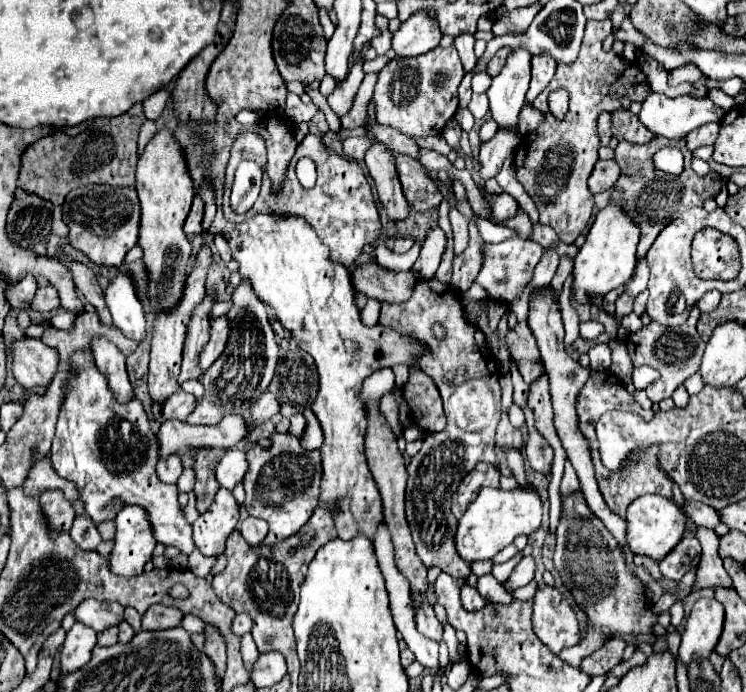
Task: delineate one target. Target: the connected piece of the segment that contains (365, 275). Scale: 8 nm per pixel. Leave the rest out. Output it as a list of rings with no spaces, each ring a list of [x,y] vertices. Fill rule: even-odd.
[[[376,262],[362,264],[350,272],[354,294],[364,294],[366,298],[376,298],[384,302],[404,302],[412,294],[412,282],[416,276],[408,272],[392,272]]]

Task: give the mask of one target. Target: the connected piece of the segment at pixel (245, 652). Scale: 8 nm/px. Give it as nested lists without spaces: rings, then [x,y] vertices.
[[[244,634],[244,636],[242,636],[242,660],[244,660],[244,664],[246,664],[248,670],[250,670],[252,664],[256,662],[258,654],[260,654],[260,652],[256,650],[256,644],[254,644],[252,636],[250,636],[250,634]]]

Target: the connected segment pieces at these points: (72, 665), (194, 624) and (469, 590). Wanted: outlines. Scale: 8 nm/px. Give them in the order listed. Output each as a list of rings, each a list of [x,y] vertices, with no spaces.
[[[78,622],[66,634],[66,642],[60,652],[60,674],[72,674],[86,666],[92,658],[92,648],[96,646],[96,632]]]
[[[186,614],[184,616],[184,622],[182,622],[182,628],[188,634],[202,634],[204,632],[204,622],[200,622],[200,618],[196,618],[192,614]]]
[[[464,586],[464,588],[462,588],[462,608],[464,608],[464,610],[468,610],[468,612],[478,612],[478,610],[482,610],[484,606],[486,606],[486,600],[484,600],[484,596],[478,594],[476,588],[472,588],[472,586]]]

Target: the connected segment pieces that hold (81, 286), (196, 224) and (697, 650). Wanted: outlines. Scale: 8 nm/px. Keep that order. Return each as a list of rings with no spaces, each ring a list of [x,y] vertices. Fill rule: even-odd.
[[[62,260],[62,262],[70,268],[70,272],[72,272],[72,276],[74,276],[74,282],[76,282],[76,288],[84,292],[86,302],[90,302],[90,304],[96,308],[96,312],[98,312],[98,316],[100,316],[100,322],[102,322],[104,326],[114,326],[112,316],[110,316],[110,312],[108,312],[108,306],[106,306],[106,302],[104,302],[102,288],[100,288],[94,272],[92,272],[88,266],[78,264],[78,262],[70,262],[70,260]]]
[[[196,196],[192,202],[192,210],[186,218],[184,232],[186,234],[202,234],[202,216],[204,216],[204,202],[200,196]]]
[[[700,598],[682,630],[678,656],[684,664],[692,658],[708,658],[714,650],[724,624],[724,608],[714,598]]]

